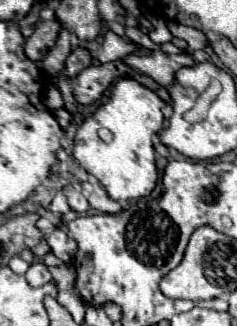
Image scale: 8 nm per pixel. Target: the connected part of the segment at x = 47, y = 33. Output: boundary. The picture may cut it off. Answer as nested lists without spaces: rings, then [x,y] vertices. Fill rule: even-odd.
[[[41,20],[35,24],[33,34],[25,40],[25,54],[27,58],[31,58],[33,62],[39,62],[45,58],[45,54],[51,50],[51,46],[55,46],[57,36],[59,36],[61,24],[57,20]]]

